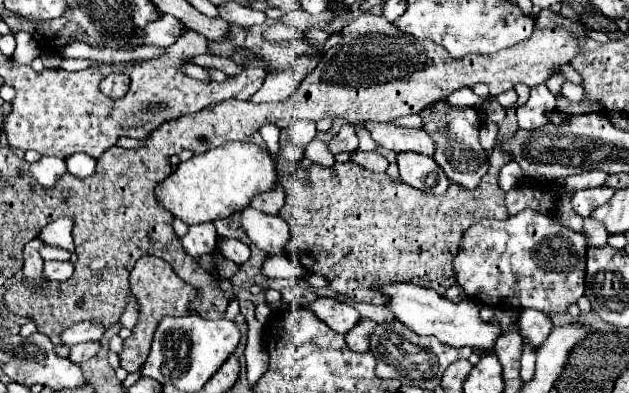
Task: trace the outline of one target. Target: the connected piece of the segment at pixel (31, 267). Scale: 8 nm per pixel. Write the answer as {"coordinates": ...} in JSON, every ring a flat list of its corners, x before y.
{"coordinates":[[35,237,35,239,31,239,31,241,25,245,25,251,23,251,23,255,25,255,23,273,25,273,25,279,29,279,31,285,43,281,43,273,41,273,41,271,43,271,43,259,41,259,41,255,39,255,41,245,43,245,41,239]]}

